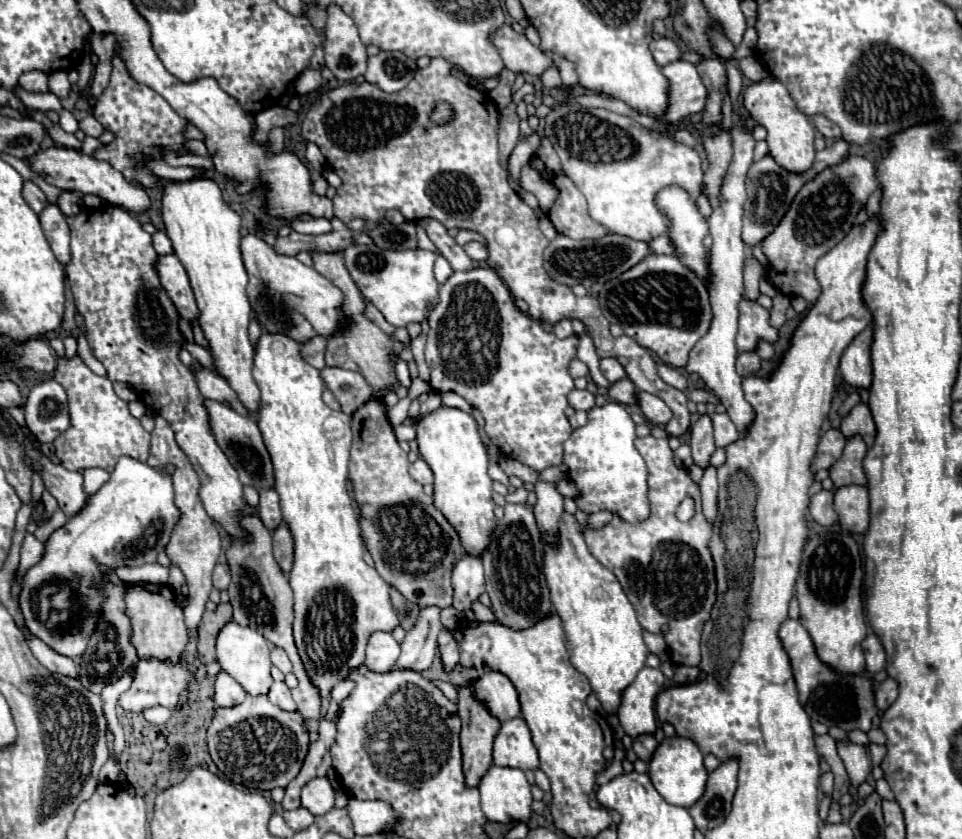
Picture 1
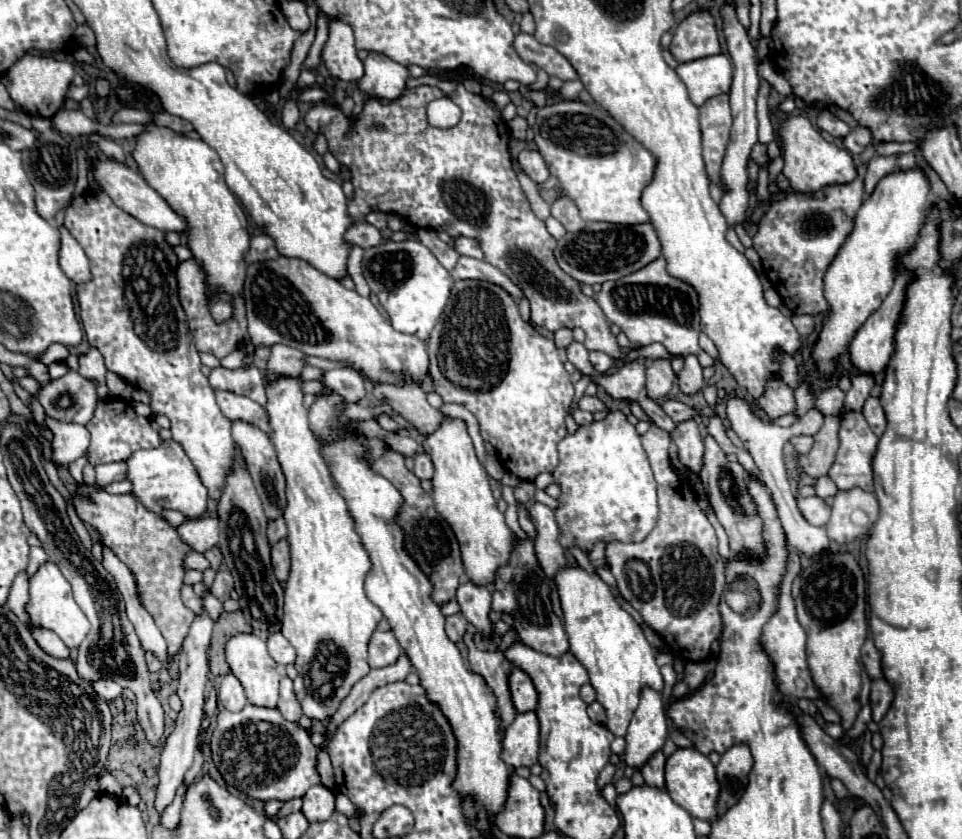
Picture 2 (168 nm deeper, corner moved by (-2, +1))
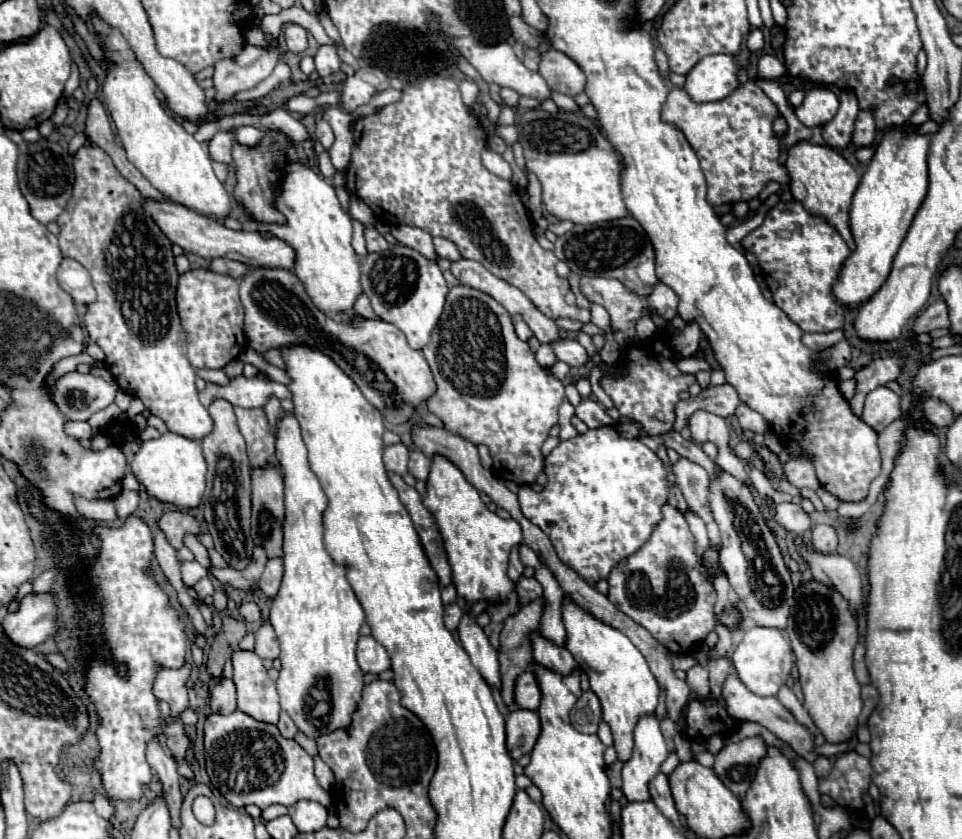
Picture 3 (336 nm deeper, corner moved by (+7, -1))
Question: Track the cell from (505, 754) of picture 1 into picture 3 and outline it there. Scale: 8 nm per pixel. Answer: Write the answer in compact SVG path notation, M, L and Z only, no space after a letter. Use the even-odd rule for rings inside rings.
M513 710L507 718L507 750L513 760L531 754L539 738L539 716L531 710Z

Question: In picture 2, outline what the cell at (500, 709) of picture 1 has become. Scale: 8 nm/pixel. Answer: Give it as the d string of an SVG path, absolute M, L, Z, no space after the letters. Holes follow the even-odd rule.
M514 666L510 674L510 692L518 712L528 712L538 706L538 692L530 680L530 676L520 668Z

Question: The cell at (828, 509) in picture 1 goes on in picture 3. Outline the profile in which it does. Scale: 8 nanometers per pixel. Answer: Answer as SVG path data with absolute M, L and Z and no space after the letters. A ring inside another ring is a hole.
M777 504L775 520L791 534L803 534L811 528L811 516L799 504Z

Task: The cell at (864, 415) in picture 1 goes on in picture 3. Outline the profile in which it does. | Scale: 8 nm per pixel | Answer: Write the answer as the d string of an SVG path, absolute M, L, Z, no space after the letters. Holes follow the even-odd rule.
M885 386L875 388L865 398L865 408L861 420L869 424L877 434L887 428L891 422L895 422L901 416L901 400L895 392L891 392Z

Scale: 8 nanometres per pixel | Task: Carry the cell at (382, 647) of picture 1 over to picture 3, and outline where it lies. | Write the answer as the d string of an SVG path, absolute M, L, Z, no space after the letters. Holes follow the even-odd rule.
M373 636L359 638L357 662L363 672L371 672L371 674L379 674L379 672L391 668L391 658L389 658L387 650Z

